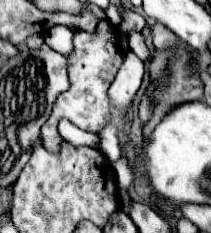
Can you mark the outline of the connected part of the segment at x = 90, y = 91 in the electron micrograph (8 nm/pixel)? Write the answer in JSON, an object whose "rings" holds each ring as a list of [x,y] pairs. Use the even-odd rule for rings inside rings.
{"rings":[[[103,19],[99,23],[99,27],[95,29],[95,33],[75,31],[73,51],[67,55],[67,61],[69,61],[67,69],[69,69],[71,87],[67,93],[59,95],[47,123],[41,127],[41,137],[43,137],[45,149],[59,153],[59,149],[57,149],[57,123],[61,119],[69,119],[77,127],[91,131],[91,133],[99,133],[107,125],[107,119],[111,113],[111,101],[107,95],[109,83],[115,79],[115,75],[123,63],[123,51],[119,47],[119,43],[115,43],[115,35],[117,35],[117,29],[111,25],[109,19]]]}

